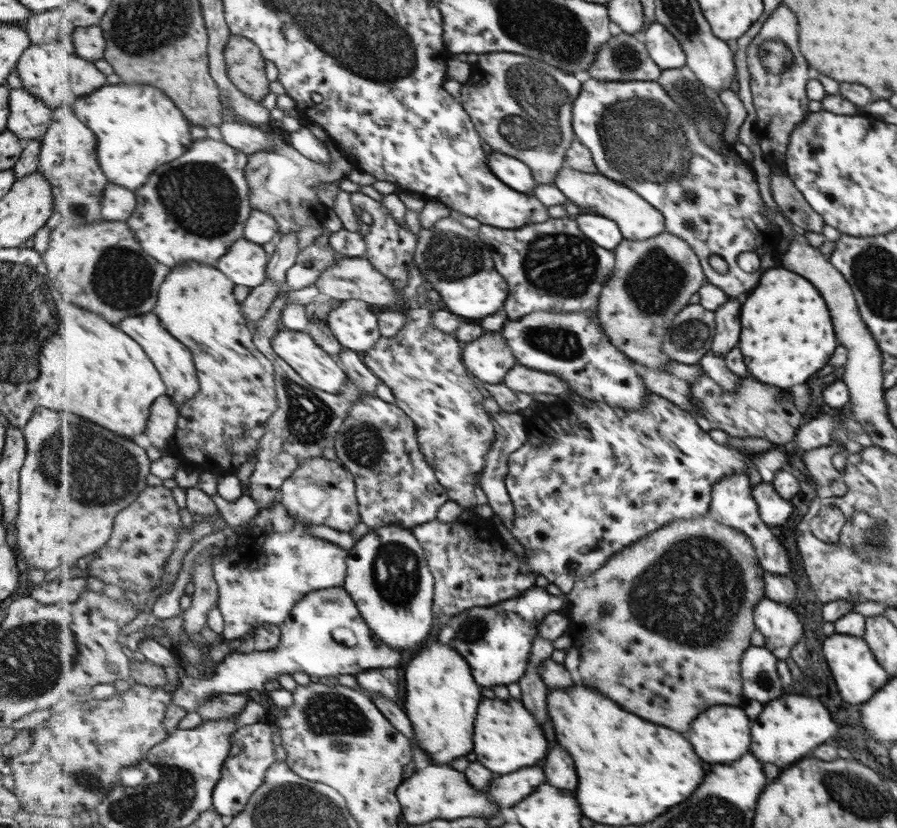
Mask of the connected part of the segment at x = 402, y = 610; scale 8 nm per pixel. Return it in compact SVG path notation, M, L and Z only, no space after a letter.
M397 524L370 529L349 550L344 587L377 637L398 651L421 648L433 630L436 580L412 529Z

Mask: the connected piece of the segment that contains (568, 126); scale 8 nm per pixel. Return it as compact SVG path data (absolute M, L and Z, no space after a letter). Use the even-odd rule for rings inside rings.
M494 52L479 55L479 59L472 67L471 77L464 83L462 94L459 100L464 102L465 110L471 115L472 121L476 125L476 129L480 131L481 138L485 144L491 146L495 151L513 156L523 161L529 168L532 168L533 176L538 184L554 184L560 170L566 165L566 153L571 148L572 142L576 138L573 128L573 106L575 100L579 98L579 92L582 91L581 78L574 75L572 72L567 72L561 67L550 65L544 60L527 56L519 53Z

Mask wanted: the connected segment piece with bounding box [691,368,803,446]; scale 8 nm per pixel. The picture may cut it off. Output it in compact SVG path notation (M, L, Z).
M701 369L700 376L691 384L691 392L711 428L723 430L728 436L765 438L773 446L786 444L795 437L796 428L803 420L802 414L783 396L783 392L771 392L769 386L757 380L751 382L751 378L739 378L739 386L728 393Z

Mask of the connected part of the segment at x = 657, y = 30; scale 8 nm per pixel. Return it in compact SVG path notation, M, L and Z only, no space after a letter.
M655 22L649 25L642 39L653 60L663 70L683 68L688 63L688 54L664 24Z

